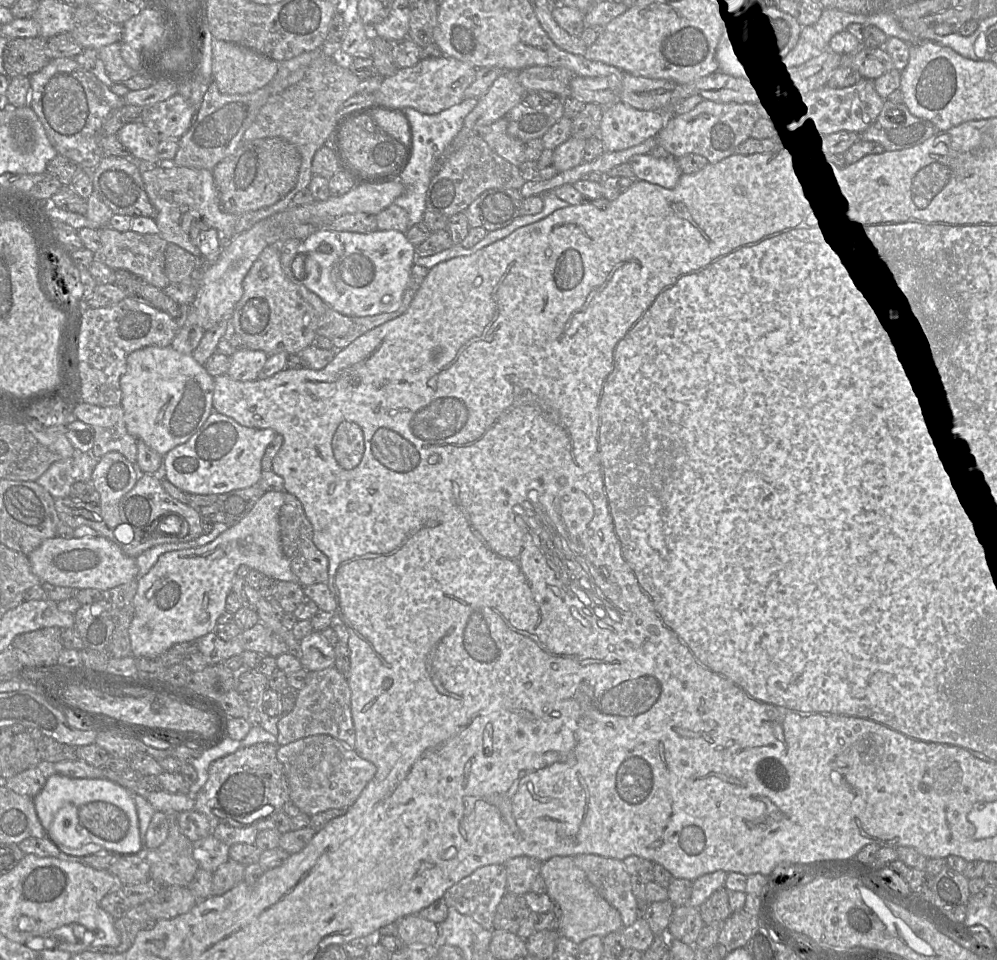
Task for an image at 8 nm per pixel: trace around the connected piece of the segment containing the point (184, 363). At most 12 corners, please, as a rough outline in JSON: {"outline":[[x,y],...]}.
{"outline":[[170,345],[130,353],[127,431],[163,456],[214,411],[214,378]]}

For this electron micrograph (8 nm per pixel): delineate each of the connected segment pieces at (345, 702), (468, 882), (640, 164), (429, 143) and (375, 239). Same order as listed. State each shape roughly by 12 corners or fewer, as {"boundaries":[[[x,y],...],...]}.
{"boundaries":[[[308,672],[277,744],[326,734],[355,750],[347,679]],[[504,865],[450,887],[448,907],[492,930],[507,892]],[[638,154],[627,162],[637,180],[674,188],[676,159]],[[477,99],[437,114],[403,109],[412,143],[394,204],[408,229],[422,221],[426,192],[445,150]],[[317,229],[302,282],[351,317],[399,309],[416,247]]]}

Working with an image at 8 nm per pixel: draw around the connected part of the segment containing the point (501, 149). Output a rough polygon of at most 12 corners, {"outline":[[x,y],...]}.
{"outline":[[501,117],[476,135],[498,156],[518,167],[525,143],[507,134]]}

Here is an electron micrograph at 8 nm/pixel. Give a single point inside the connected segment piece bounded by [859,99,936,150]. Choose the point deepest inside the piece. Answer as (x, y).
(895, 128)

